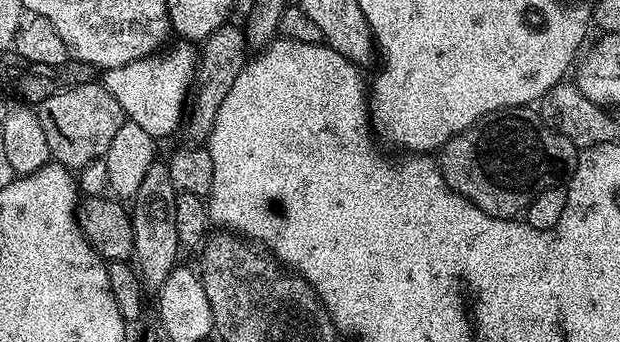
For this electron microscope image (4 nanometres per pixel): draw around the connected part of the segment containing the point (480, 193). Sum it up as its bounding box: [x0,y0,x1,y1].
[439,106,579,220]

